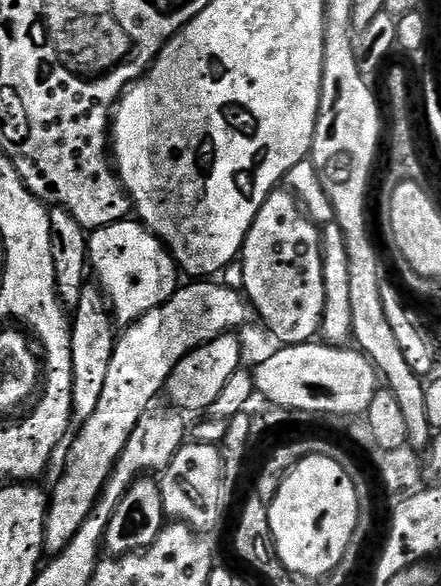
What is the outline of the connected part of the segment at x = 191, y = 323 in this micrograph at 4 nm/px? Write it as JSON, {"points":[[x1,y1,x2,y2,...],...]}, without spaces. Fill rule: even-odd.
{"points":[[190,281,190,284,179,286,174,296,156,309,144,313,137,321,129,324,126,331,117,336,112,353,112,361,108,365,108,378,104,380,104,393,100,393,100,401,96,405,96,411,92,413,85,424,77,428,73,436,74,444,70,447,70,456,66,459,66,468,54,487,54,495,49,496,46,509,46,545,45,550,51,556,56,556,76,537,80,525,94,513,94,507,106,488,106,482,114,471,114,464,118,462,120,453,128,441,130,431,136,429,136,421,148,410,151,410,153,401,157,395,163,394,168,377,172,369,190,351,211,343,218,335,237,332,237,327,246,323,246,318,251,318,252,311,247,300,237,290,230,287,217,287,214,281]]}

